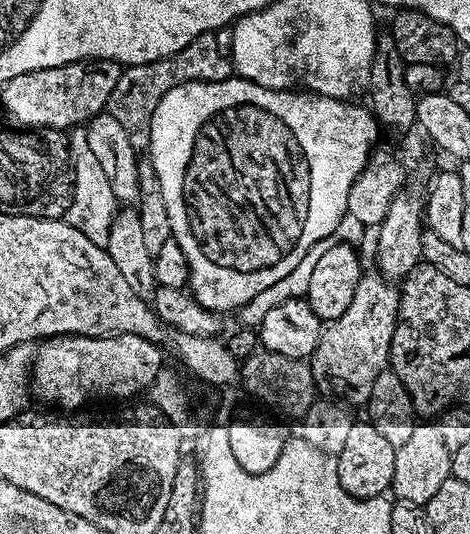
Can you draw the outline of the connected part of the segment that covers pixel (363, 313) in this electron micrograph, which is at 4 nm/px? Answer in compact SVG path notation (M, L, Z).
M379 273L361 274L358 289L354 289L354 301L350 301L350 306L347 307L346 313L342 313L342 317L331 320L321 330L318 345L310 357L317 392L327 393L333 400L343 401L348 405L367 404L370 389L374 389L374 377L378 377L378 373L382 373L389 366L392 338L396 328L396 314L399 308L399 290L389 280Z

